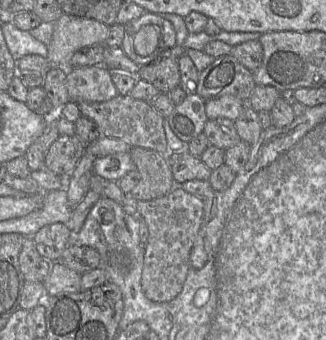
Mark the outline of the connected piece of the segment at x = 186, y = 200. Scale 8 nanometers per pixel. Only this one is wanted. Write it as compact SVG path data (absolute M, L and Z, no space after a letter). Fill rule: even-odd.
M176 185L167 195L137 201L135 207L148 227L141 276L142 291L153 302L169 302L181 292L186 280L190 253L204 215L204 202Z

